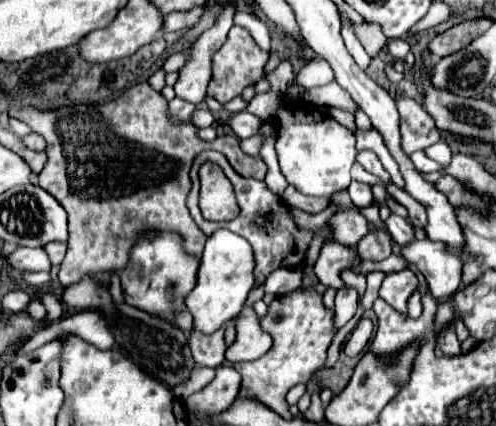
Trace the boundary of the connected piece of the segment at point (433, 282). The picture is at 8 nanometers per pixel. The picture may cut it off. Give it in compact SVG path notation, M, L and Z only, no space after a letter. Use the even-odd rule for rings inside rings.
M427 238L415 240L409 242L409 246L401 246L401 254L415 262L435 298L447 298L459 290L463 282L461 262L445 250L443 242L433 242Z

